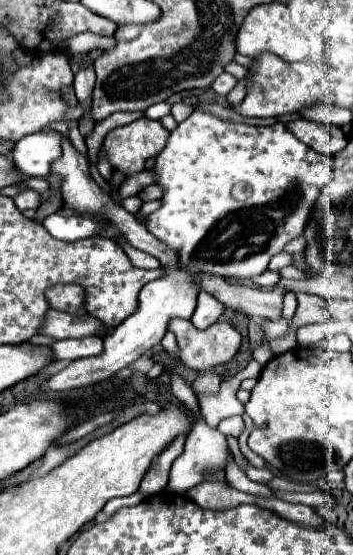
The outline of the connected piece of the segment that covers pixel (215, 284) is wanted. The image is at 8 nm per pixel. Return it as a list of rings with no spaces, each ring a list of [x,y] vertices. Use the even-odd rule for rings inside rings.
[[[203,275],[199,283],[207,293],[215,295],[225,307],[243,311],[253,317],[269,319],[269,321],[281,319],[283,295],[279,289],[282,288],[276,287],[271,291],[251,289],[243,285],[231,285],[225,279],[219,279],[215,275]]]

